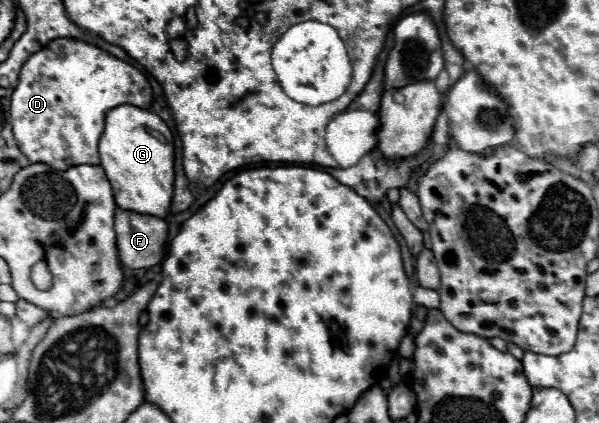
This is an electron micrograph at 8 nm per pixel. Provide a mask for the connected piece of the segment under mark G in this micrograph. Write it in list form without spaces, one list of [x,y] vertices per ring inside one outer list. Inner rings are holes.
[[[130,104],[112,108],[100,138],[100,160],[122,210],[166,218],[174,192],[174,144],[172,132],[160,116]]]

